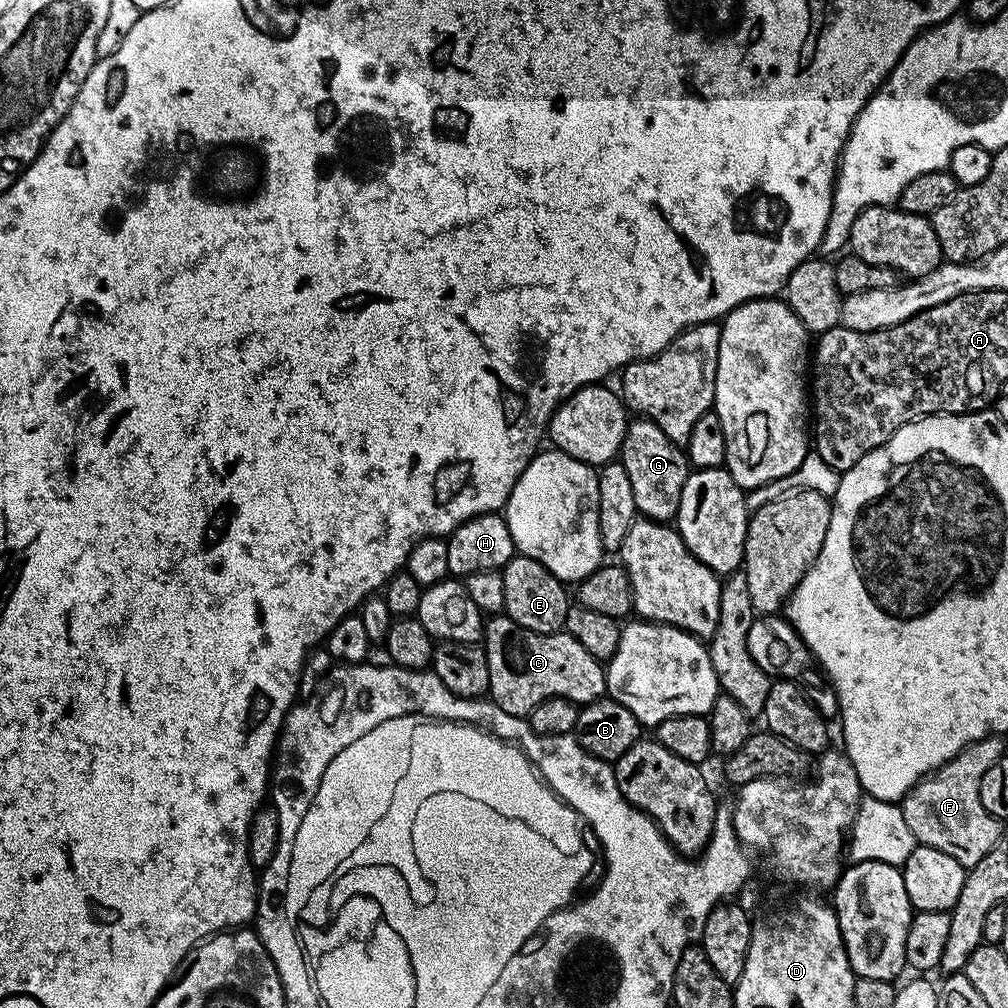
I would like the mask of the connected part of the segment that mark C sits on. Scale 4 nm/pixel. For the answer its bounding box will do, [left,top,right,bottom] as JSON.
[482,614,605,718]

